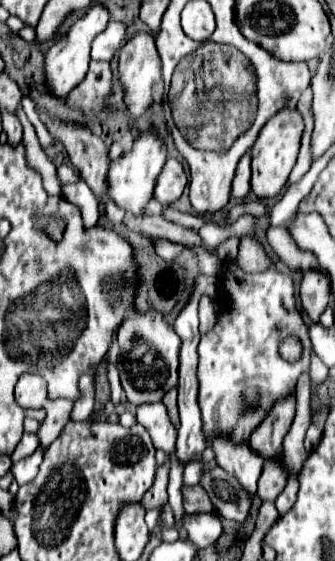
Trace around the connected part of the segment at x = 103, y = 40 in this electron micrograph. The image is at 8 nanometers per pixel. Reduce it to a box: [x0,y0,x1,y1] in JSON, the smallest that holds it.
[91,21,127,61]

